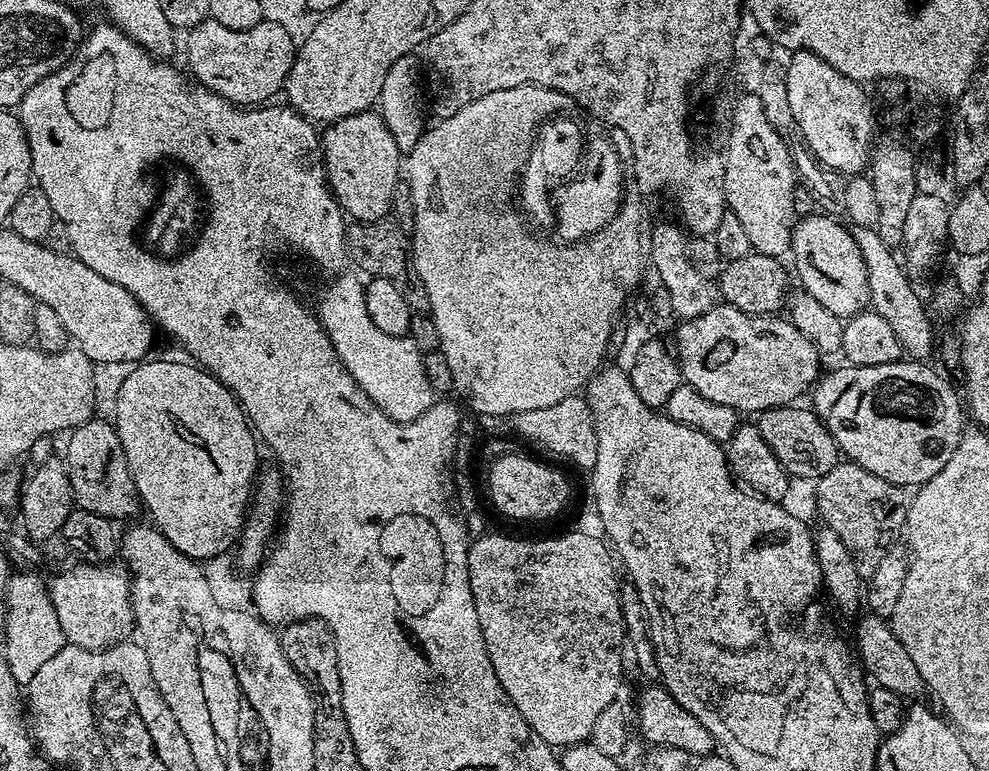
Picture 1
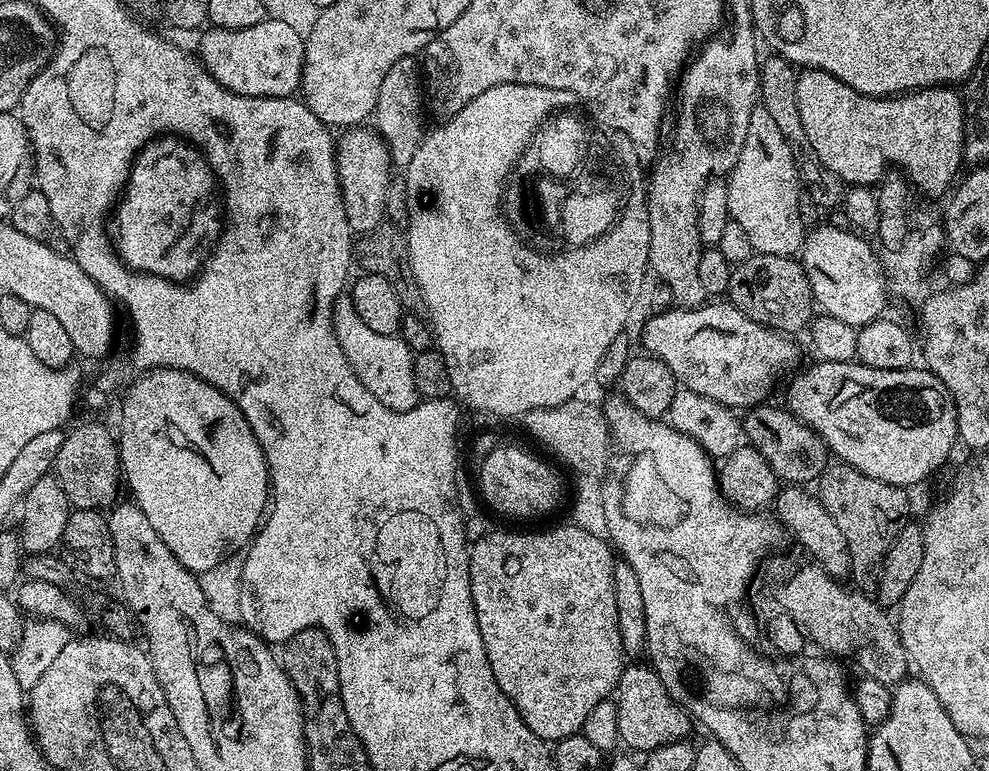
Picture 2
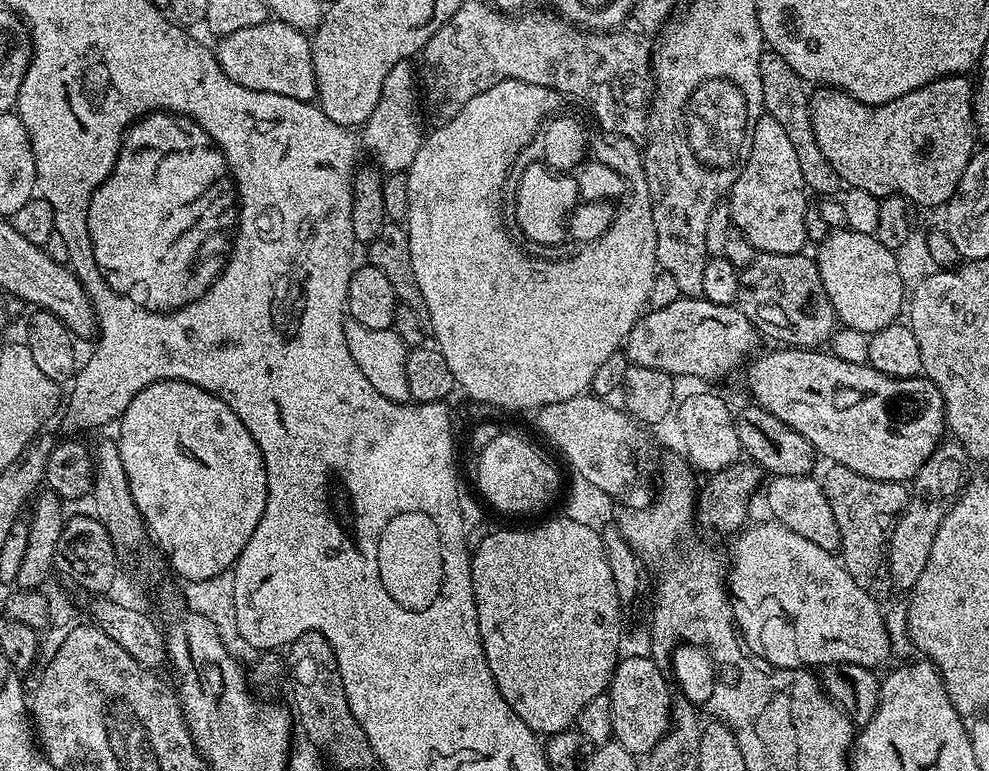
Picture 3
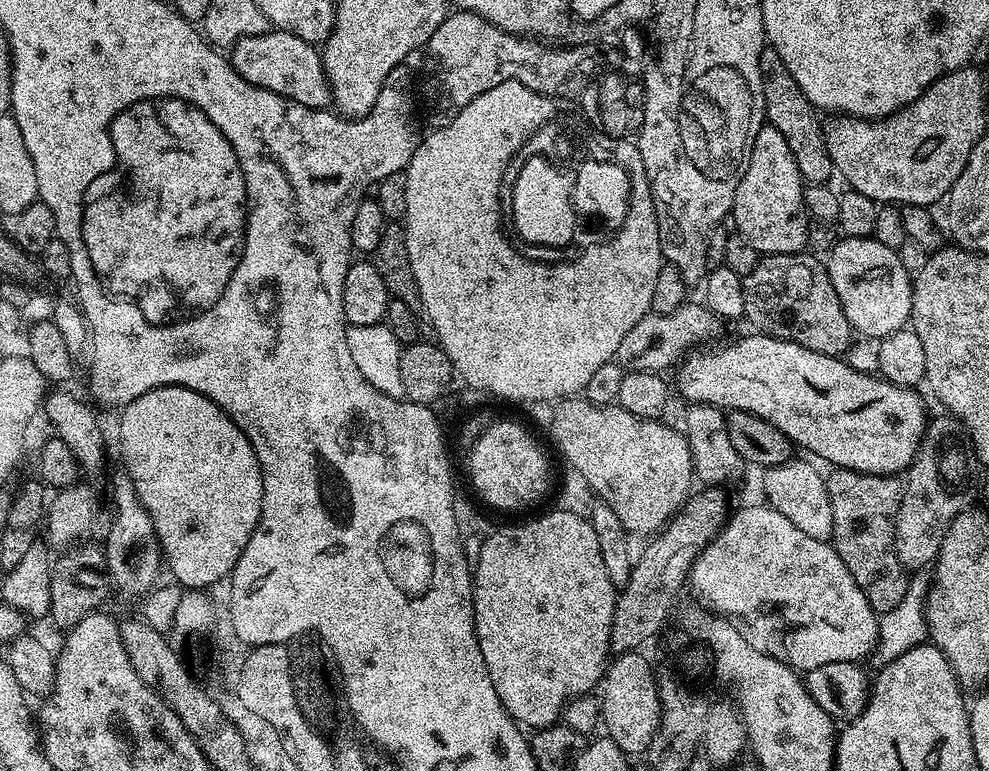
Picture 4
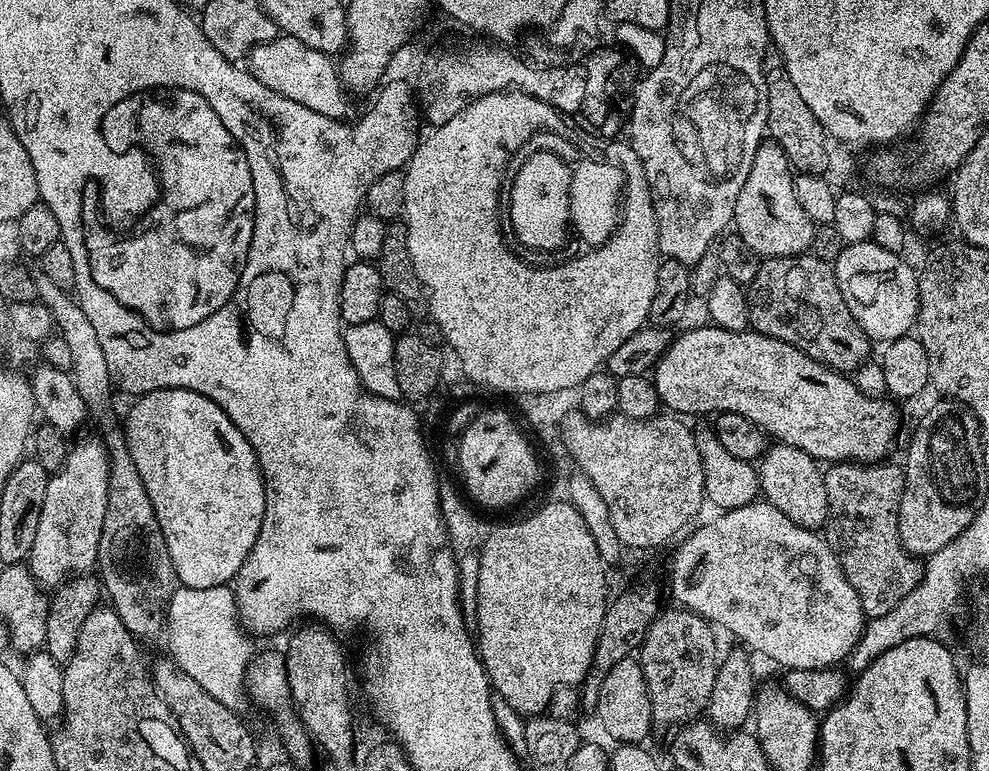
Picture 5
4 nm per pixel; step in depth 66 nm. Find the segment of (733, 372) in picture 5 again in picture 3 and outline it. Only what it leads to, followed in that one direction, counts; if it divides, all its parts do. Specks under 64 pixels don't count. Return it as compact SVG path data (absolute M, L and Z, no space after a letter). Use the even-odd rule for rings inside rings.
M776 346L773 352L758 356L747 365L748 388L756 399L753 401L774 414L778 422L802 434L802 438L811 442L817 453L832 464L846 466L866 478L898 484L911 481L942 442L943 432L946 432L944 399L923 375L894 378L874 370L869 363L846 362L833 356L831 351L811 348Z

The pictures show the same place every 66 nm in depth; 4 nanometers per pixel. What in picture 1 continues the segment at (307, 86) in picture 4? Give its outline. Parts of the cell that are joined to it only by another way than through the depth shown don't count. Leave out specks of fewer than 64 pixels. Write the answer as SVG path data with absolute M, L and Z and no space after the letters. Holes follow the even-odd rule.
M211 18L203 20L203 22L197 26L197 28L191 29L187 33L188 36L188 64L192 67L191 75L194 77L196 83L204 84L214 94L218 94L222 98L226 98L232 104L238 104L241 106L260 106L271 98L275 92L279 93L283 89L284 84L288 81L288 75L292 69L292 63L296 57L296 49L298 47L297 41L292 41L293 33L284 29L278 22L272 22L264 19L258 26L250 26L250 30L243 32L242 30L226 30L226 26L222 26L218 22L214 22Z

